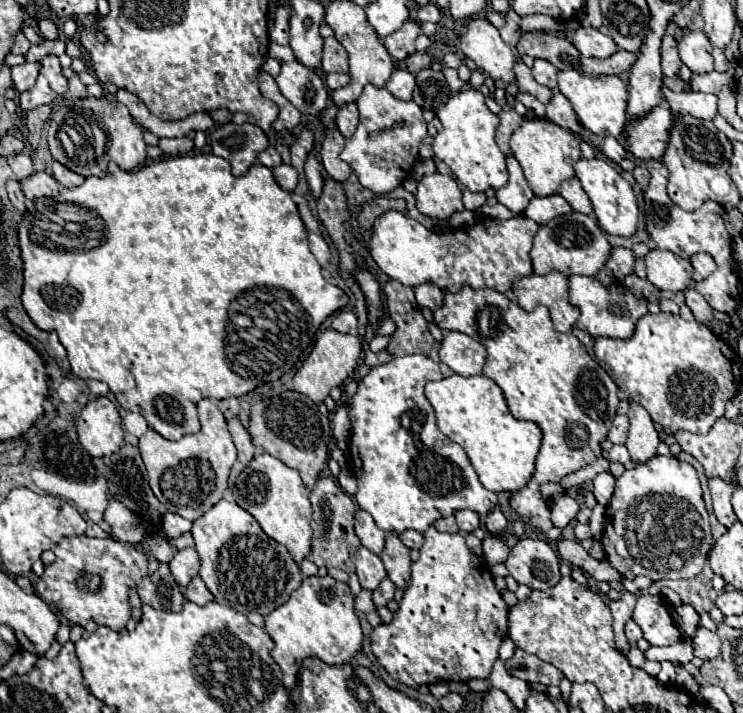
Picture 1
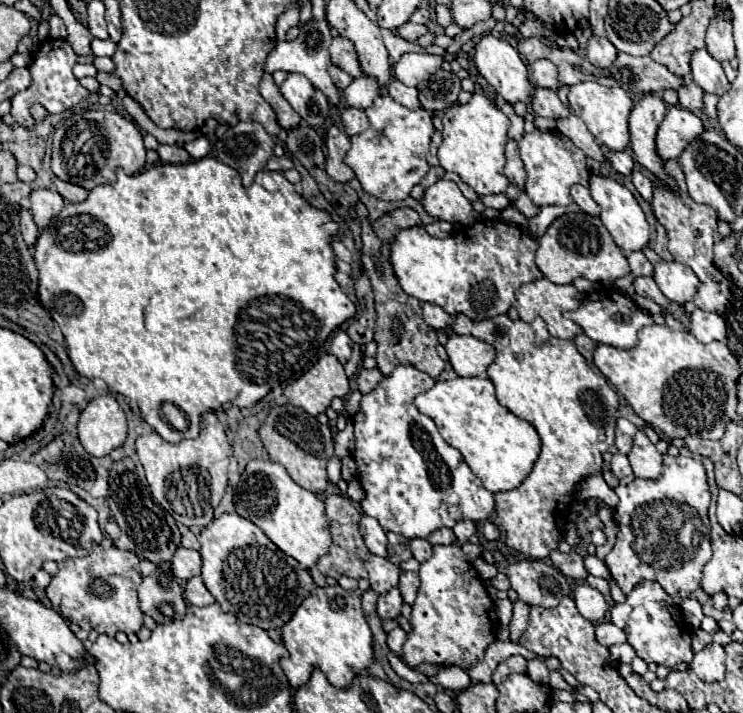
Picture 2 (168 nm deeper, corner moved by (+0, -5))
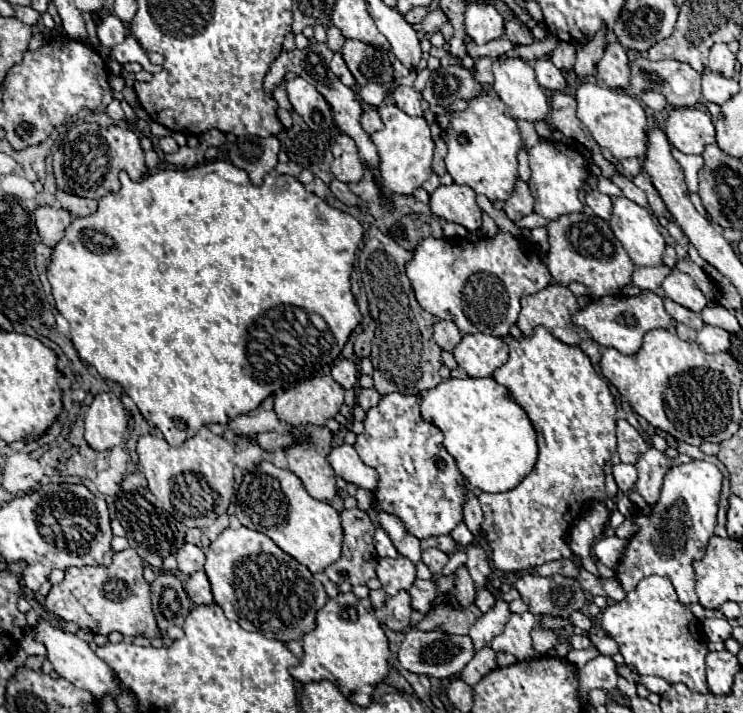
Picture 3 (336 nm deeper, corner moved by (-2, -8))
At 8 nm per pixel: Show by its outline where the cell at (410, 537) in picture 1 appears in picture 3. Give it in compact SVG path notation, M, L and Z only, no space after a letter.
M426 549L422 551L422 561L428 565L432 573L440 573L442 567L448 563L448 555L442 553L440 549Z

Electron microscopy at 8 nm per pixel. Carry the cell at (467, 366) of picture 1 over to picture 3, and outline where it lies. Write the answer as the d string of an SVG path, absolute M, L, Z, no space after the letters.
M482 333L464 335L452 353L458 367L464 369L470 377L490 377L494 369L508 359L508 347L504 341Z

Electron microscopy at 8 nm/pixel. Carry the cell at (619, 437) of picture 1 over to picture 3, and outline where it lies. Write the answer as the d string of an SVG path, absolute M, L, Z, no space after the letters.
M626 419L618 421L616 435L618 435L618 455L620 455L622 463L636 463L638 457L642 453L646 453L648 443Z

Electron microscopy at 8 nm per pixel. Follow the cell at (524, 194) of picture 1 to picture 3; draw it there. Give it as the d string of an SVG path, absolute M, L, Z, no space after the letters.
M530 213L518 221L514 221L516 227L522 227L522 229L534 229L534 227L546 227L548 221L544 217L540 217L538 213Z

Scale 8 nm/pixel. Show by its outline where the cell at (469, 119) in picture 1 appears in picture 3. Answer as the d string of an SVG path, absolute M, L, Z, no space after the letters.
M478 95L468 103L464 111L436 115L436 121L440 123L442 139L448 145L446 169L454 183L468 185L476 193L486 195L490 201L506 201L514 191L518 177L516 153L522 145L518 125L512 117L506 115L506 105L498 97Z

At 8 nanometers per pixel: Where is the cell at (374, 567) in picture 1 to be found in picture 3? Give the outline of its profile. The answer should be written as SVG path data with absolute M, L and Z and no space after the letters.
M406 557L396 559L378 559L376 575L382 583L382 589L388 595L396 595L402 589L410 589L412 581L416 579L416 569Z

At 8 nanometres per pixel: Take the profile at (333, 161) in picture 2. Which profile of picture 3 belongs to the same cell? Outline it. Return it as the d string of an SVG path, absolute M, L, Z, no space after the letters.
M340 133L332 145L332 155L334 155L334 161L331 164L331 171L334 173L334 177L342 183L358 183L364 175L364 165L358 157L358 151L356 151L356 145L354 141Z

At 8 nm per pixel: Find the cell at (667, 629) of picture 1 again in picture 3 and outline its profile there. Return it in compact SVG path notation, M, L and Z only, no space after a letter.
M650 575L642 579L622 601L602 611L600 625L620 645L626 663L634 665L640 675L656 675L668 683L684 683L700 693L708 691L704 671L704 657L708 653L706 637L688 607L678 601L666 577Z

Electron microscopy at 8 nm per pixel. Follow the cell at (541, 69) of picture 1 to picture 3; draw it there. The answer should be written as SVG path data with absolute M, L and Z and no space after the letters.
M538 59L534 61L534 71L536 71L536 79L538 83L548 89L548 91L564 91L566 81L560 69L554 67L554 63L550 59Z

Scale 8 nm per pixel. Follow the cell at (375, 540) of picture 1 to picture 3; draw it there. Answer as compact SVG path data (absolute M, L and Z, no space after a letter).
M376 527L376 533L374 533L374 547L378 551L380 557L398 557L398 551L394 549L388 533L382 529L382 527Z

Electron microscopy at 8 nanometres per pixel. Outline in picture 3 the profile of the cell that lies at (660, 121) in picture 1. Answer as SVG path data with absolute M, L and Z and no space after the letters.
M696 107L672 109L664 129L670 145L690 155L700 155L706 145L716 141L710 115Z

